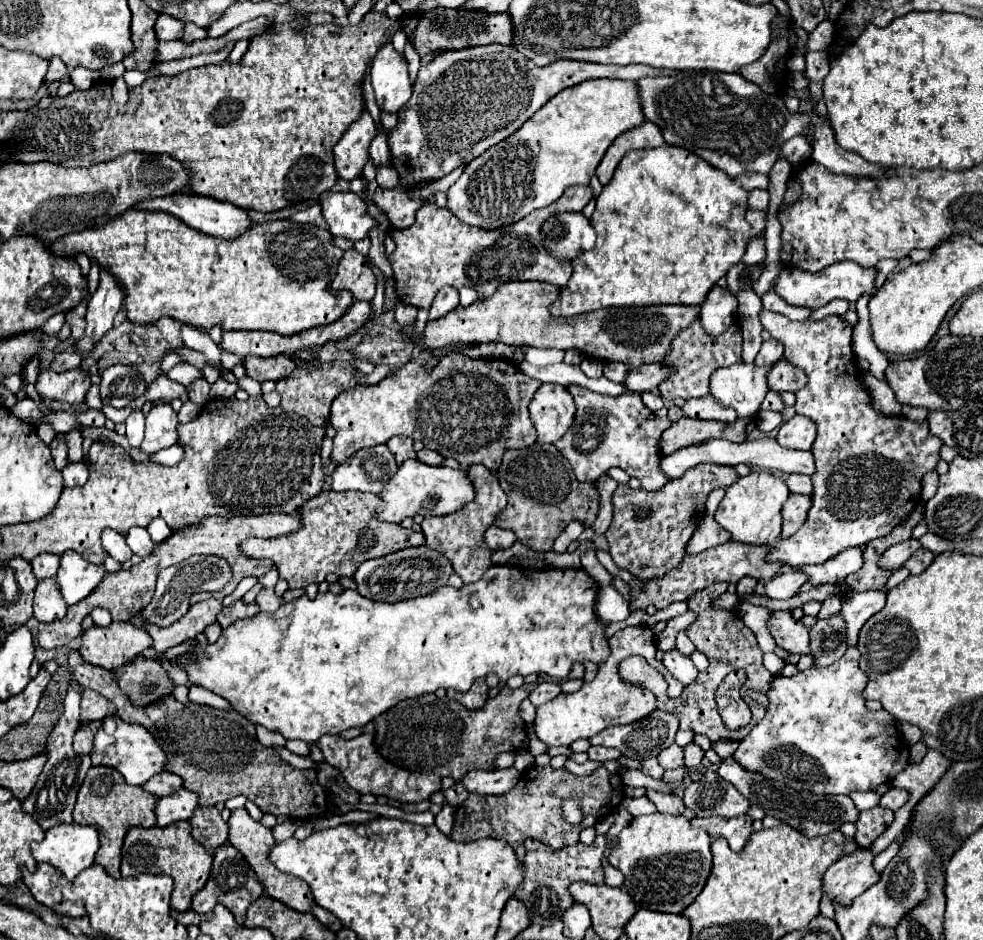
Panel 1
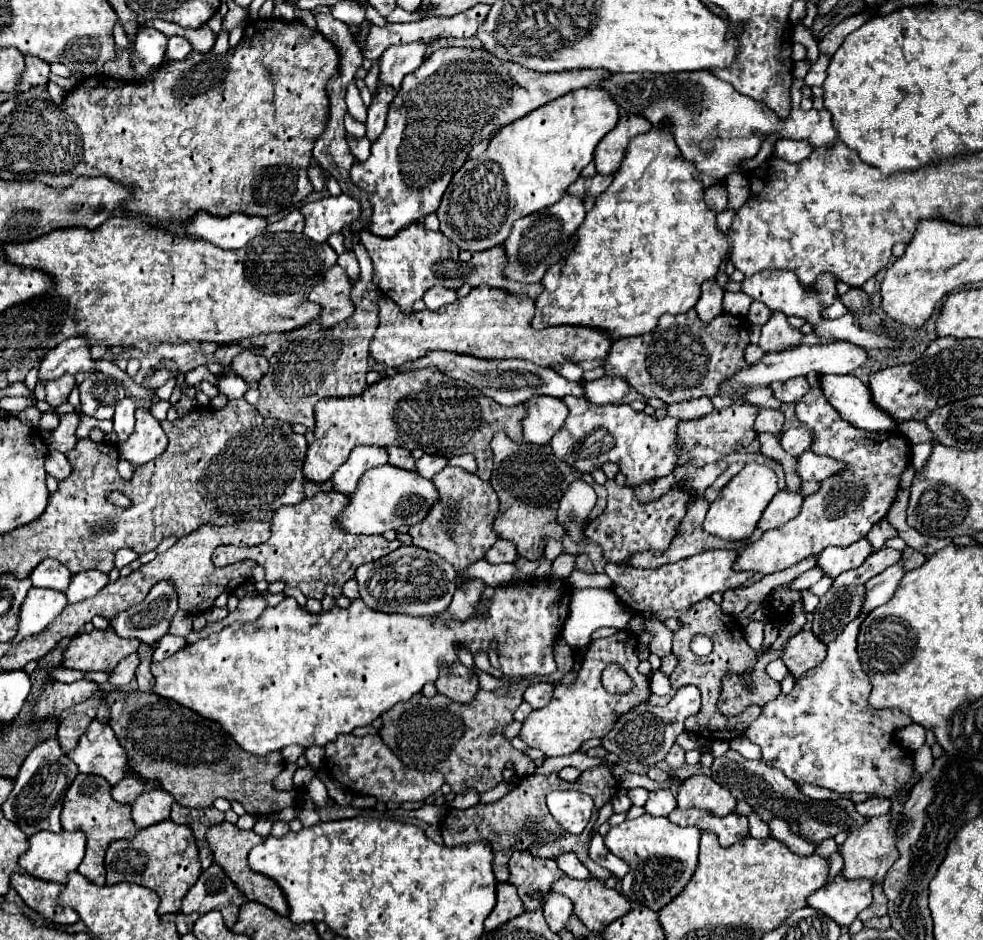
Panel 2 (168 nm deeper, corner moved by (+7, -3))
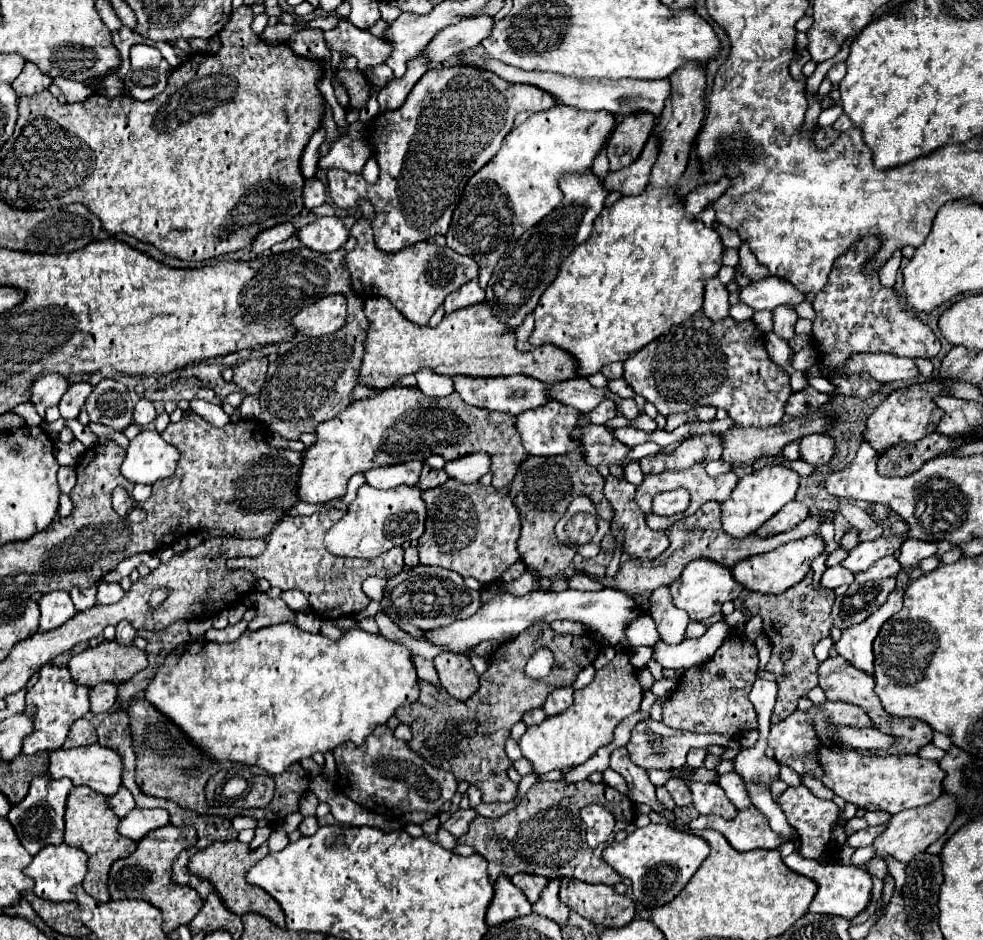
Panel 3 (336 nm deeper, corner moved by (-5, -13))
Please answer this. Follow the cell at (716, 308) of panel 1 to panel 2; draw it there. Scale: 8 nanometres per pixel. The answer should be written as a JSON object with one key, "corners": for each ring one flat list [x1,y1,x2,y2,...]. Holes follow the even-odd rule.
{"corners":[[717,280,705,282,705,286,701,286,701,290,703,292,695,306,695,312,701,322,711,322,715,316,723,314,723,290,717,284]]}

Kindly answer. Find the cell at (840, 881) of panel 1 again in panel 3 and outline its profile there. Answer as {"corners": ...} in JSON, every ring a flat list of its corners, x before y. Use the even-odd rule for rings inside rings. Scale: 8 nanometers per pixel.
{"corners":[[945,792,935,802,927,804,927,806,917,806,917,808,899,812,897,816,893,816,889,820,887,830,873,842,873,848,875,848,877,856,879,858,893,856,893,858,897,858,901,862,911,862,913,856,925,852,933,842,937,842,947,832,947,828,951,826,951,822,957,816,957,810,959,810,957,798,953,794]]}

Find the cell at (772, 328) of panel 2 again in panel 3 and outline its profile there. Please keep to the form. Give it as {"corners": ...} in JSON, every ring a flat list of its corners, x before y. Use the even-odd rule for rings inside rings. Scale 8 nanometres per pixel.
{"corners":[[777,306,773,310,773,332,783,338,783,340,791,340,793,338,793,328,797,322,797,312,793,310,793,306]]}

